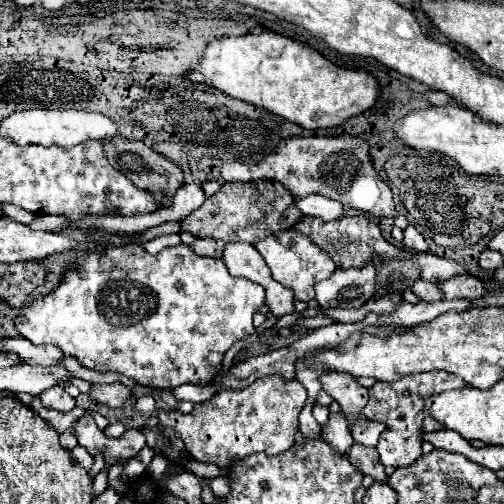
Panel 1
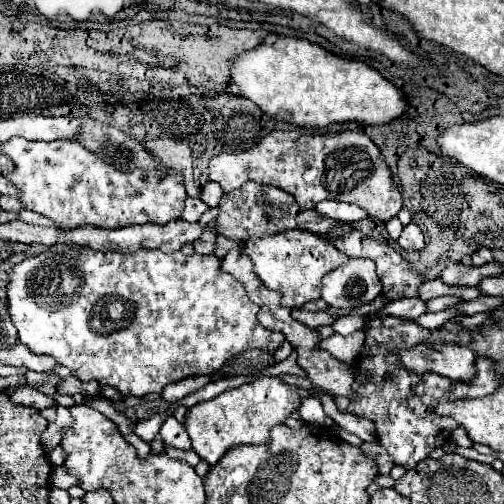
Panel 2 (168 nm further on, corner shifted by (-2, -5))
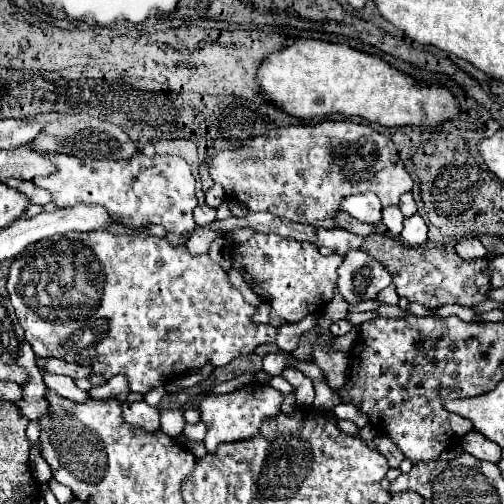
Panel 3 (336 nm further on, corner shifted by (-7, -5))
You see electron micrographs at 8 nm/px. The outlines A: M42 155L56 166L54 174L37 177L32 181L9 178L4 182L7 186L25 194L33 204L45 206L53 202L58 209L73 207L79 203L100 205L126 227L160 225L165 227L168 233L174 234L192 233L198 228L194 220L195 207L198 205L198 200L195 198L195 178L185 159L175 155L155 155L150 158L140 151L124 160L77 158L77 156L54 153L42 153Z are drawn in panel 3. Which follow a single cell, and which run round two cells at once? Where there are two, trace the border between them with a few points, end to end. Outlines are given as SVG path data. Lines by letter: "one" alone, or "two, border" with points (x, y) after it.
A: two, border (31, 181), (43, 187), (50, 194), (52, 201)

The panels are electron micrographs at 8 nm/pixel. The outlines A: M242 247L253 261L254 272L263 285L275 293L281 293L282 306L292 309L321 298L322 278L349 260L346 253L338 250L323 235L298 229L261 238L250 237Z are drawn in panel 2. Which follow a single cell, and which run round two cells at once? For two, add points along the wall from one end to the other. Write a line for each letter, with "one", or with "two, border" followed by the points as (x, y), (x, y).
A: one

